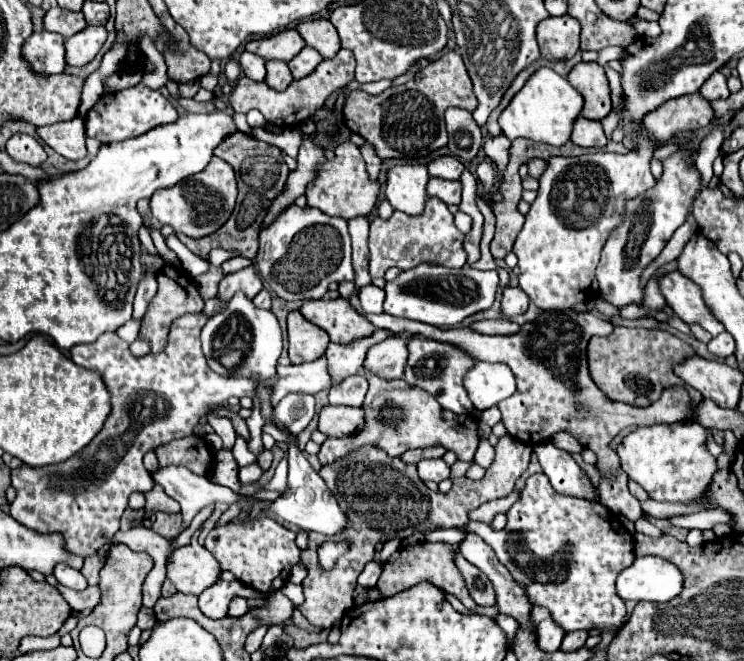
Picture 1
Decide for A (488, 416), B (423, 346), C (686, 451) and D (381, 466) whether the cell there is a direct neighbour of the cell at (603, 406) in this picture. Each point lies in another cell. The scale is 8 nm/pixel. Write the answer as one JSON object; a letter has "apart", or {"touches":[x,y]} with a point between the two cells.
{"A":{"touches":[500,412]},"B":{"touches":[447,342]},"C":{"touches":[663,423]},"D":{"touches":[518,439]}}

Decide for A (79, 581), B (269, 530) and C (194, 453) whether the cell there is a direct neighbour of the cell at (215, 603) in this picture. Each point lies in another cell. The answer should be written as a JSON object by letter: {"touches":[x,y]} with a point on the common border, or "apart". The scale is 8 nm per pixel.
{"A":"apart","B":{"touches":[251,586]},"C":"apart"}

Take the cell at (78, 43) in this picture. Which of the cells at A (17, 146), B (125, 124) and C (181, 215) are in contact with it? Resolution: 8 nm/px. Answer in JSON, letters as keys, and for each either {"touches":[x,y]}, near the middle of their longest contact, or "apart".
{"A":"apart","B":"apart","C":"apart"}

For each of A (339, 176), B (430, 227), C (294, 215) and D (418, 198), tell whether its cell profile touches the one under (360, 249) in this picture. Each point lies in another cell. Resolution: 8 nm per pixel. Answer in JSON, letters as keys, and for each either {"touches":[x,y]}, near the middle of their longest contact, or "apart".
{"A":{"touches":[358,215]},"B":{"touches":[369,251]},"C":{"touches":[351,250]},"D":"apart"}

